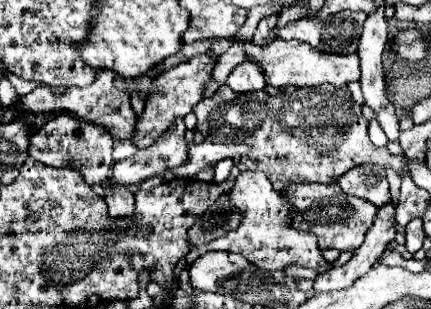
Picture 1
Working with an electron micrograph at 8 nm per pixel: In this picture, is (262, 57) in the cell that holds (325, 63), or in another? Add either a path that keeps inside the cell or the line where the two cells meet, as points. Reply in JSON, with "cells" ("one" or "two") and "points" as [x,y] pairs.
{"cells":"one","points":[[294,52]]}

